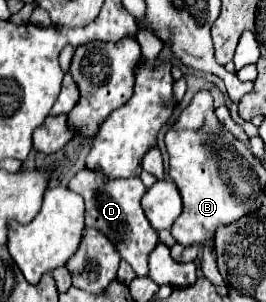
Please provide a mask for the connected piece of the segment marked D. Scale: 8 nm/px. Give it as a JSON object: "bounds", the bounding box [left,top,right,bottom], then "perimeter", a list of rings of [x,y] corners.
{"bounds":[68,169,160,277],"perimeter":[[[84,169],[80,171],[68,185],[72,191],[80,193],[86,201],[86,227],[92,227],[100,233],[104,233],[120,253],[124,261],[132,265],[136,275],[146,277],[148,275],[148,255],[152,249],[160,243],[158,233],[148,223],[144,211],[142,211],[142,197],[146,193],[146,187],[138,177],[134,179],[108,179],[102,173]]]}

